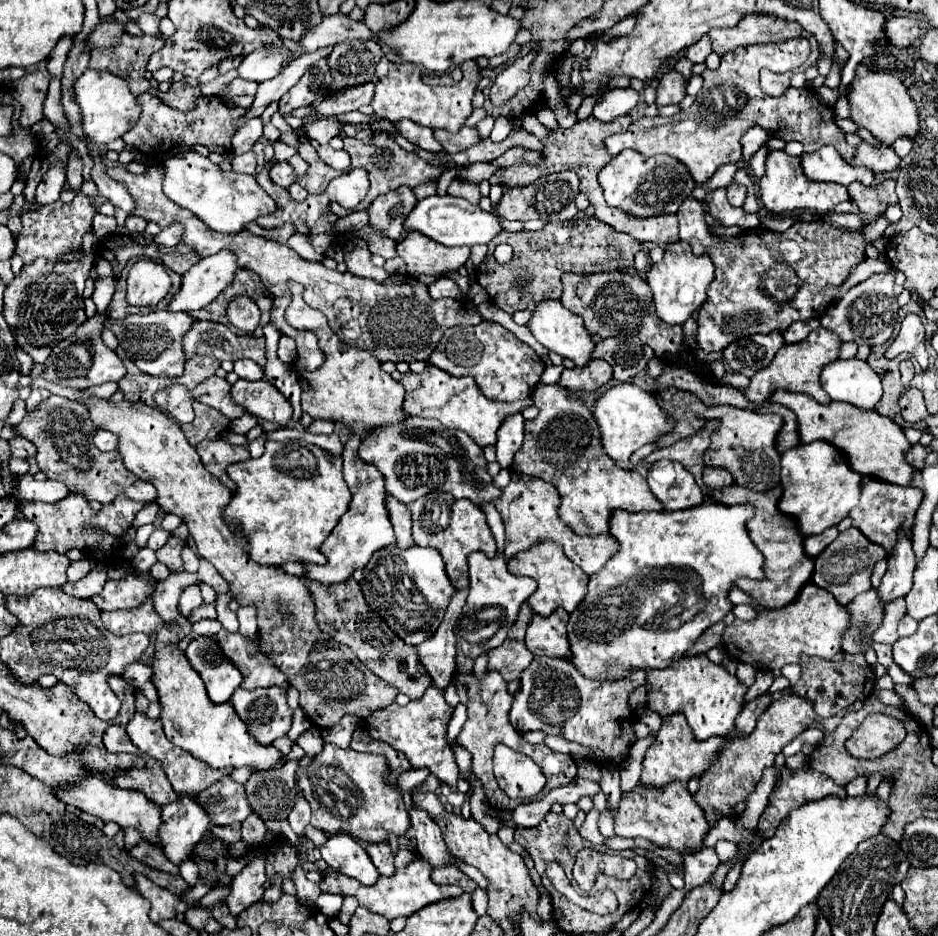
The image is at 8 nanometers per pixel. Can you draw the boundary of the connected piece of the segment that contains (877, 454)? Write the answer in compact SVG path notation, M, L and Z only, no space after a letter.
M782 389L774 391L770 401L780 403L796 413L798 435L802 443L812 443L816 439L834 443L836 449L844 453L846 461L850 461L852 471L902 487L912 485L916 469L910 469L910 465L906 465L906 449L910 447L910 443L904 437L904 431L898 425L894 425L894 421L890 421L888 417L882 417L876 411L860 413L860 409L854 409L852 405L840 401L838 403L830 401L828 405L820 405L810 395L800 395Z

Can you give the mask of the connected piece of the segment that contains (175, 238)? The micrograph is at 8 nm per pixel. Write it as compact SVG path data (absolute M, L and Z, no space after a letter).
M168 225L154 237L154 241L158 241L158 245L164 245L164 247L174 247L182 241L182 233L184 233L182 225Z

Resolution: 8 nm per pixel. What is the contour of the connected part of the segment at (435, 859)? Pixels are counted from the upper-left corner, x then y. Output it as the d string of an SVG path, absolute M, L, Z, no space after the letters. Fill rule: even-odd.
M418 807L410 809L410 823L416 839L416 849L422 859L426 859L432 867L452 865L456 857L448 851L438 825L430 819L430 815Z

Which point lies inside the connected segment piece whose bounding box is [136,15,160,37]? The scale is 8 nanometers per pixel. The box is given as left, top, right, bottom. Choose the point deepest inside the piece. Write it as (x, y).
(152, 21)

